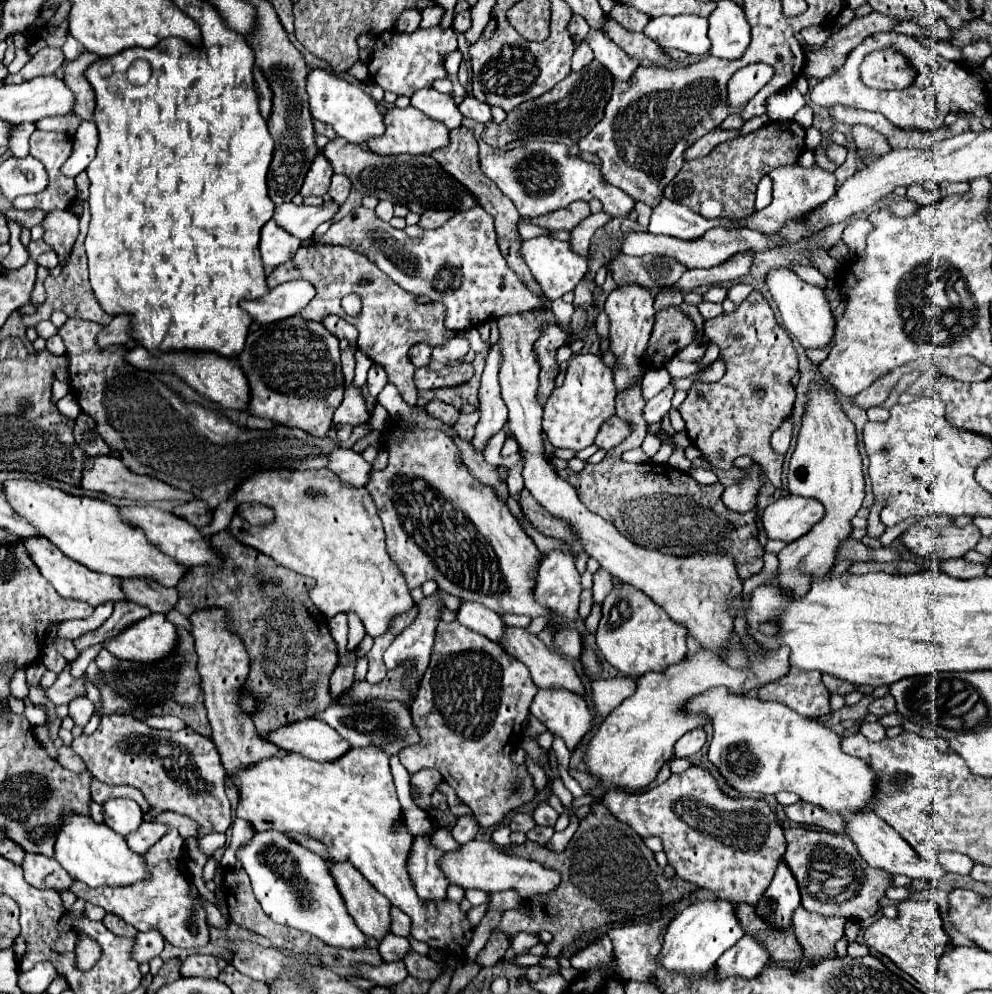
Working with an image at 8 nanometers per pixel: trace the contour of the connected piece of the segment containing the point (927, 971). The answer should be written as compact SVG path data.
M904 900L898 906L896 918L882 916L864 930L864 942L868 948L874 948L876 952L888 956L900 970L908 972L910 976L932 978L938 972L938 958L942 956L950 940L944 934L940 910L932 900L924 902Z

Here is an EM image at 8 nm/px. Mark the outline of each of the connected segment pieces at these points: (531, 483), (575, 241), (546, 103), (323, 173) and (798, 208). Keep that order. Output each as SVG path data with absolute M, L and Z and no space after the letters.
M528 310L514 316L498 318L500 326L500 346L502 346L502 368L500 368L500 386L502 400L508 408L508 426L514 434L520 456L522 456L522 478L524 486L530 490L534 500L550 514L564 520L572 534L580 540L582 548L590 554L590 558L598 560L600 568L608 570L612 576L620 578L626 584L642 590L650 596L658 606L666 610L666 614L682 624L698 644L730 664L732 668L748 668L748 654L734 646L734 618L728 612L726 598L738 594L742 590L742 580L734 570L734 560L730 556L688 556L676 558L656 550L646 550L642 546L632 544L624 538L614 524L606 522L598 514L590 512L576 496L576 490L562 480L556 470L550 466L544 448L544 432L542 432L542 404L538 400L538 362L532 352L532 344L538 338L540 322L556 322L552 312Z
M598 212L590 214L586 220L582 220L572 232L570 232L570 250L578 252L578 256L586 256L590 248L590 240L598 228L602 228L610 220L608 214Z
M594 60L580 72L570 72L566 80L558 82L550 92L542 94L538 100L528 100L526 104L514 108L514 112L510 112L502 124L494 122L486 124L482 140L494 148L502 148L512 140L522 140L538 134L566 136L578 140L586 136L602 120L604 108L610 100L610 92L612 92L612 76L606 68L602 68L602 64L598 64L598 60Z
M318 152L318 156L314 158L314 162L312 162L312 166L304 178L300 194L302 196L324 196L330 188L332 174L334 172L330 168L330 162L322 156L322 152Z
M800 164L790 166L790 168L776 168L774 172L770 172L770 178L774 180L774 198L770 202L770 206L766 206L760 212L754 212L752 216L748 216L744 222L744 226L754 228L758 232L762 232L764 236L778 236L778 232L782 228L786 228L786 224L796 222L796 224L806 224L808 216L812 212L818 210L818 206L826 204L826 200L830 200L836 192L836 178L832 172L818 168L802 168Z

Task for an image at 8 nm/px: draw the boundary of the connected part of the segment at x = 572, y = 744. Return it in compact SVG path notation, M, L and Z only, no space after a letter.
M540 690L536 692L530 714L536 716L552 734L564 738L568 750L574 750L582 736L590 730L594 714L584 698L570 690Z

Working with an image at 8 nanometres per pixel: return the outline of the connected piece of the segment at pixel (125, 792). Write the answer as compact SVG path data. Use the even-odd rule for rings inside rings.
M92 780L92 800L98 802L98 804L104 804L104 800L108 798L132 798L140 804L140 808L144 812L148 812L150 804L148 800L144 798L144 794L138 790L138 788L132 788L132 786L108 786L100 780Z

